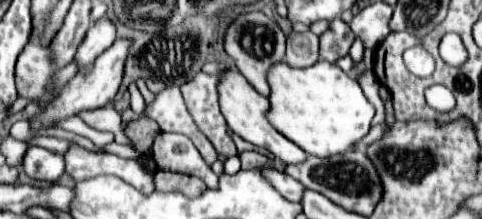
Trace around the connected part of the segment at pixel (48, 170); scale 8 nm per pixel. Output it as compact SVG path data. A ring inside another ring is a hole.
M31 147L25 155L25 165L21 167L31 179L55 183L65 173L65 155L43 147Z

